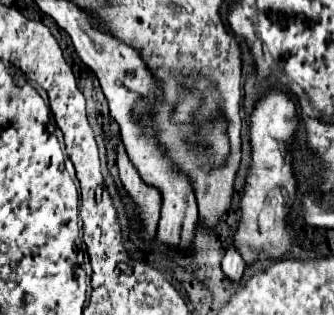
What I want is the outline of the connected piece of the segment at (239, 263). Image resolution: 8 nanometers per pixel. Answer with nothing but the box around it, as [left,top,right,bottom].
[221,242,245,282]

